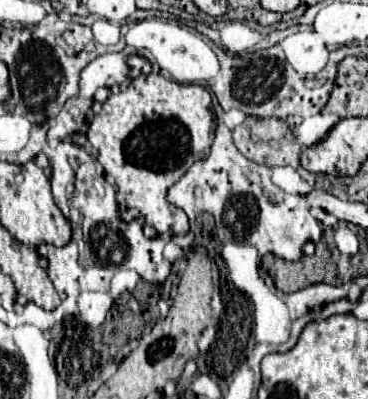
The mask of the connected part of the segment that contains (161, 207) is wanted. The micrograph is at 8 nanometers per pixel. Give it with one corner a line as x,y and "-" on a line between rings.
143,74
135,78
125,90
113,92
107,102
103,104
99,116
93,118
87,138
95,148
97,160
105,168
105,176
117,186
117,190
125,196
127,206
137,208
147,224
151,224
159,234
171,232
183,236
189,232
187,214
181,209
167,202
167,190
173,186
197,160
209,156
209,148
215,136
215,116
211,94
203,86
195,84
177,84
177,82
163,82
167,78
159,74

